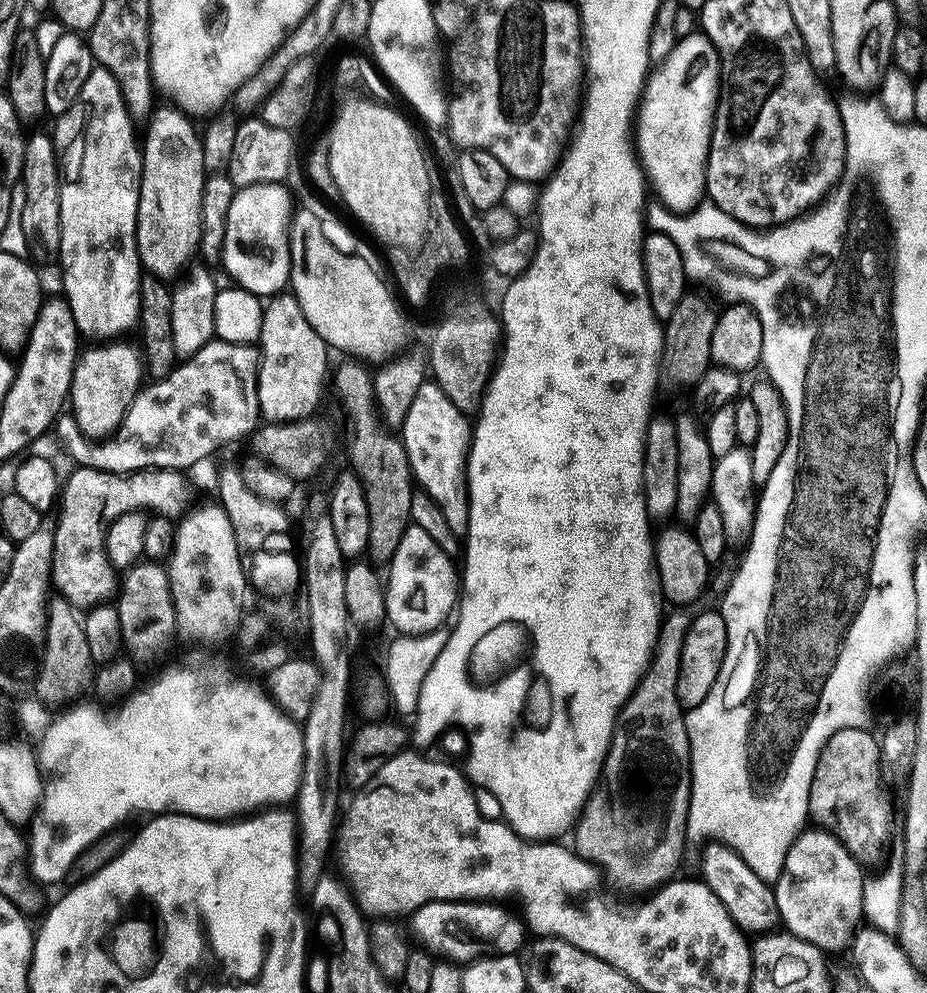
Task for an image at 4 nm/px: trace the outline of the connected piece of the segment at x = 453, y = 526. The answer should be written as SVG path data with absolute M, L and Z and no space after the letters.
M426 382L420 387L418 394L414 394L414 402L410 402L410 410L406 414L402 429L404 449L412 467L413 477L419 482L419 485L421 482L424 486L423 491L434 498L434 502L442 510L442 514L446 514L446 526L450 526L450 530L458 538L467 537L468 519L470 518L466 473L468 450L472 446L474 428L470 420L467 420L468 418L465 412L454 406L454 402L450 402L450 398L446 398L446 394L437 384Z

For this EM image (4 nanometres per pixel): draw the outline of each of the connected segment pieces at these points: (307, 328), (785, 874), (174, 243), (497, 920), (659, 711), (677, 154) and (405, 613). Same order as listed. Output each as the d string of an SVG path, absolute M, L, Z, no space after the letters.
M274 295L263 309L258 341L260 369L256 375L260 415L269 424L294 424L315 417L324 392L330 349L318 330L306 322L306 314L302 314L302 306L298 306L295 296Z
M801 832L786 854L782 874L774 881L779 923L825 954L847 949L864 920L862 894L866 876L860 872L861 864L829 832Z
M175 106L157 107L147 121L148 134L142 138L144 165L140 175L140 197L138 198L138 222L136 223L136 245L140 263L145 273L163 282L171 282L200 251L202 234L202 190L206 173L203 168L203 142L201 133L191 119Z
M431 900L411 913L412 932L423 951L459 966L467 966L482 956L514 956L521 951L526 928L515 911L507 912L504 907L500 902Z
M665 615L660 625L660 637L656 640L656 651L652 654L648 669L644 671L644 677L632 691L624 707L620 709L616 730L612 733L612 744L608 747L608 756L604 759L602 786L597 787L594 794L588 797L588 803L574 825L574 851L580 859L598 868L605 881L624 880L626 887L641 888L644 892L649 891L648 893L669 883L679 873L676 871L680 868L684 844L686 845L688 840L692 763L688 757L690 742L684 721L686 712L678 702L676 687L682 642L691 625L691 615Z
M710 50L708 60L708 76L706 70L698 70L698 78L694 76L694 88L698 84L708 84L710 90L692 90L688 86L690 80L682 80L680 70L674 72L674 66L666 66L665 60L659 61L651 69L639 98L638 111L634 116L634 151L638 163L644 170L647 183L652 188L664 207L677 214L691 212L706 196L706 166L708 151L712 141L712 123L716 120L716 105L720 99L722 77L720 75L720 55L718 50Z
M409 523L402 534L402 542L398 542L398 550L394 550L392 561L387 565L386 610L387 623L397 628L396 632L405 636L424 636L428 632L441 627L444 619L453 615L458 604L458 593L462 587L458 579L458 568L452 565L453 557L442 550L422 526Z

